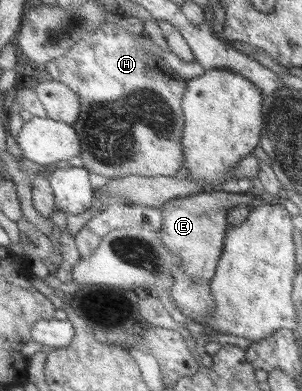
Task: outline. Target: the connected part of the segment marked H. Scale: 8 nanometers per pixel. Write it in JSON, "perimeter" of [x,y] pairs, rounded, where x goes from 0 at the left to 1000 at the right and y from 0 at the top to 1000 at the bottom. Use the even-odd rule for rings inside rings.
{"perimeter":[[[344,56],[338,66],[325,66],[318,82],[305,82],[278,92],[278,97],[268,97],[232,125],[232,133],[225,133],[219,143],[152,166],[156,179],[179,207],[219,215],[228,225],[238,225],[268,253],[272,289],[248,325],[255,327],[258,345],[268,348],[272,376],[278,376],[268,396],[278,427],[361,458],[394,458],[430,448],[467,453],[573,453],[613,419],[613,389],[609,379],[599,373],[609,343],[609,276],[599,274],[599,263],[609,258],[623,207],[603,199],[583,205],[570,189],[550,189],[550,179],[536,174],[550,164],[543,164],[540,153],[523,141],[503,138],[503,130],[490,128],[464,107],[457,92],[457,87],[417,77],[411,69],[397,66],[397,61]]]}

